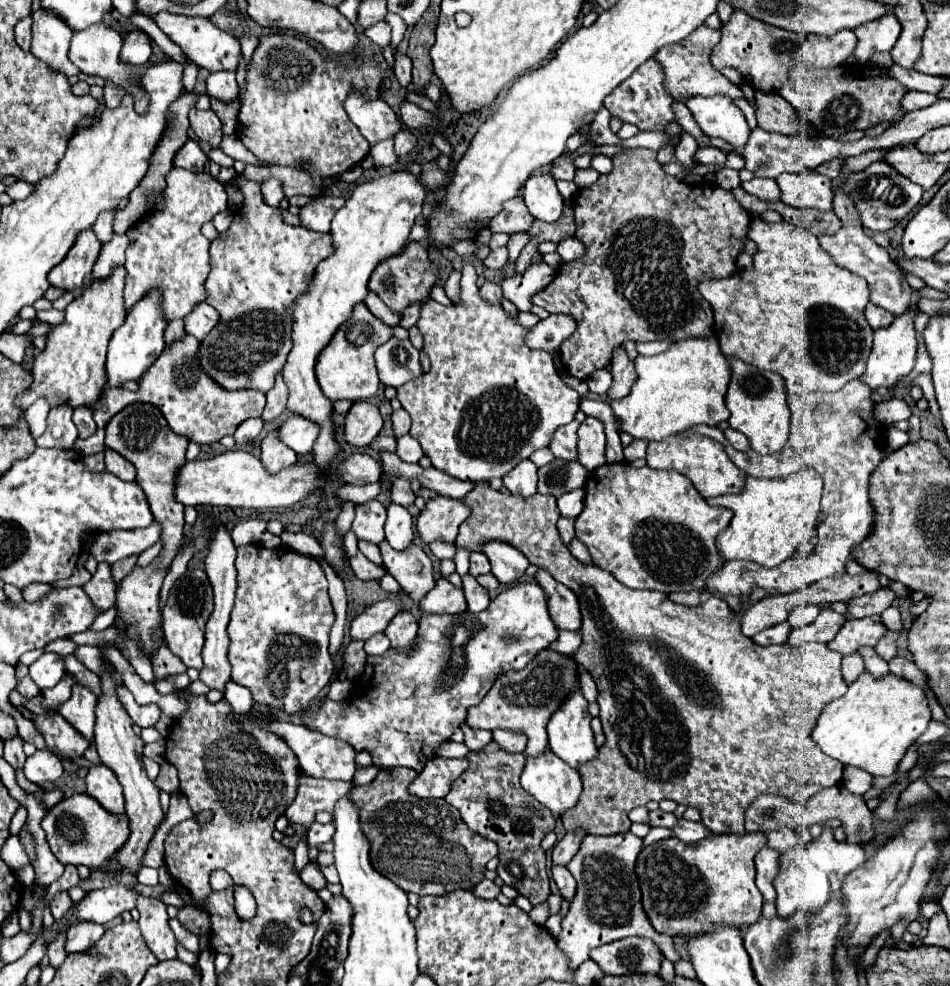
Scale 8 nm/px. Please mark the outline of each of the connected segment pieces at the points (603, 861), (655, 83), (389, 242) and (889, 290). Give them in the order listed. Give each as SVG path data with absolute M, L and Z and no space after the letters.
M631 831L617 835L587 835L579 853L569 861L567 867L577 879L577 893L571 901L569 913L563 917L557 945L565 949L565 955L571 959L571 967L579 967L583 961L587 961L595 947L633 935L653 939L657 945L661 945L665 957L673 963L681 959L673 945L673 937L659 935L651 927L641 907L641 891L635 875L635 861L641 851L641 843L643 841L637 839Z
M649 59L645 65L641 65L641 69L637 69L637 73L633 73L633 77L629 77L629 81L623 81L617 85L617 89L613 89L609 97L605 97L605 107L611 111L611 115L623 119L625 123L637 125L639 129L663 131L665 125L675 119L671 109L673 97L665 91L663 79L665 75L661 71L661 65L655 59Z
M405 171L357 185L353 195L347 199L345 207L341 207L331 221L333 255L317 265L309 289L293 301L293 347L283 367L283 379L289 389L287 409L293 415L317 423L321 429L311 449L311 459L321 471L319 477L325 477L329 473L333 461L341 453L341 445L335 439L335 423L331 419L333 403L321 393L321 387L317 387L317 357L321 355L321 349L329 345L333 333L337 333L341 323L351 317L355 305L365 301L369 293L367 281L377 263L401 251L415 225L415 219L421 215L423 201L425 189L421 187L415 175Z
M835 189L833 211L843 221L843 227L831 237L819 237L821 247L837 261L837 265L857 273L859 277L865 277L865 281L869 283L869 291L871 291L871 303L875 303L877 307L883 307L885 311L889 311L893 315L905 313L909 309L909 305L911 305L913 289L901 277L901 273L897 269L897 263L889 257L889 253L881 245L877 245L871 237L865 235L853 201L845 193L841 193L839 189Z

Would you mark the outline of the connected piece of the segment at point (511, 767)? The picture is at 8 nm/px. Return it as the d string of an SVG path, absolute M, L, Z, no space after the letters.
M495 741L485 745L485 749L469 751L469 769L453 781L453 789L445 795L445 801L453 805L469 829L481 833L499 845L499 867L497 875L509 887L525 895L533 905L547 901L549 875L545 869L545 851L541 849L541 839L555 829L555 817L543 805L537 805L525 789L521 789L519 777L521 767L525 767L523 753L505 753Z

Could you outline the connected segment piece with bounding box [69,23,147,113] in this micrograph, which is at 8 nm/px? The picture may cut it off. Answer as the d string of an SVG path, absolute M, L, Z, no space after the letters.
M97 23L97 25L89 25L89 29L81 29L73 33L71 39L71 49L69 49L69 59L73 61L73 65L77 65L81 69L81 73L87 75L99 75L103 79L111 79L115 83L119 83L125 91L131 91L135 95L135 109L139 113L143 113L147 109L147 95L143 93L143 89L139 87L137 77L129 71L127 65L123 65L119 61L119 53L121 53L121 33L115 31L113 27L105 25L105 23Z

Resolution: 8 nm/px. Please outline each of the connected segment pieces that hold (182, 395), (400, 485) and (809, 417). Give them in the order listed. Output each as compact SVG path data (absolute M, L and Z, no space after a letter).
M185 335L181 341L175 341L171 349L165 349L161 357L155 361L153 369L149 369L141 381L139 391L125 391L125 389L107 389L107 393L101 399L101 405L95 405L95 423L99 429L105 429L109 419L119 413L125 405L131 405L135 401L151 403L161 409L165 419L169 421L171 429L179 435L189 437L189 441L195 441L199 445L213 445L225 435L233 435L235 429L251 417L261 417L265 407L265 393L255 389L241 389L241 391L225 391L219 385L213 383L213 379L203 373L199 365L193 363L193 357L197 355L199 341L191 335Z
M393 479L393 481L391 481L391 499L393 499L395 503L403 505L403 507L413 505L415 495L413 495L413 491L411 491L411 487L409 487L409 481L405 481L405 479Z
M853 379L853 381L845 383L845 387L835 391L835 393L807 393L801 397L789 395L787 403L791 409L791 435L789 435L789 441L783 447L783 451L773 453L773 455L759 455L755 451L739 453L731 445L727 445L725 439L721 439L721 443L725 445L725 451L729 453L731 461L751 477L777 479L777 477L785 477L785 475L795 473L799 467L817 469L817 473L823 477L823 483L825 483L823 501L821 501L821 513L825 519L821 521L817 529L819 539L817 547L809 555L797 553L797 555L789 557L777 569L763 569L763 567L749 563L749 561L725 563L707 579L705 587L709 593L741 597L741 595L751 595L751 591L755 587L765 589L767 595L783 595L783 593L799 591L807 585L813 585L821 577L833 577L837 573L845 573L845 563L851 559L851 549L855 545L859 545L865 537L869 537L869 533L873 531L873 505L869 501L869 477L871 477L873 469L879 465L879 461L885 459L887 453L891 453L891 449L885 443L885 425L881 425L875 419L873 411L875 411L877 403L871 399L871 389L867 385L861 385L859 379Z

